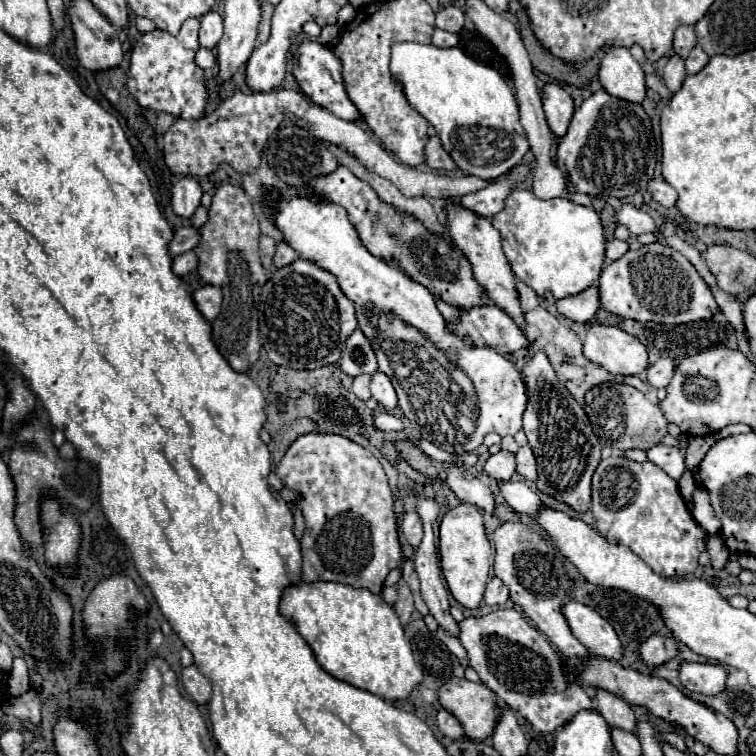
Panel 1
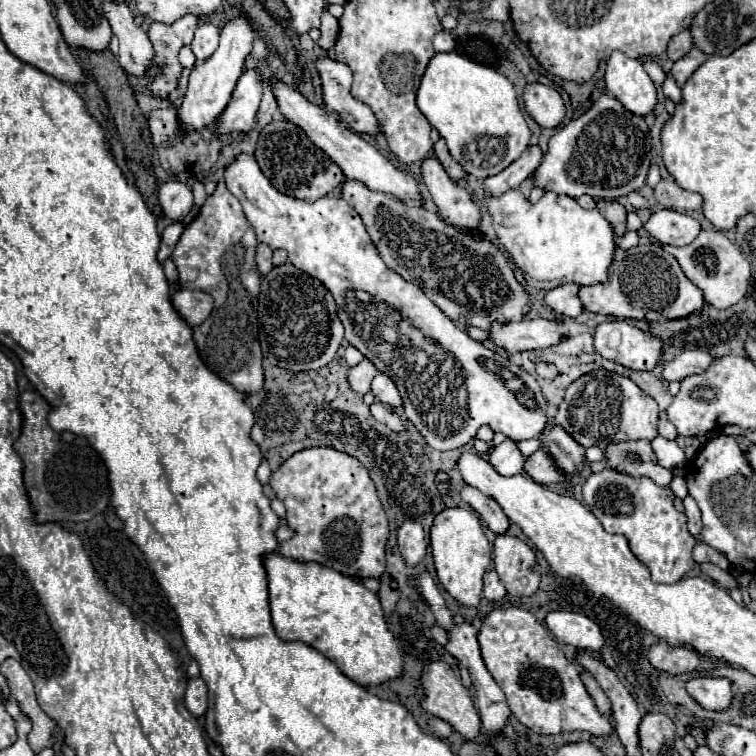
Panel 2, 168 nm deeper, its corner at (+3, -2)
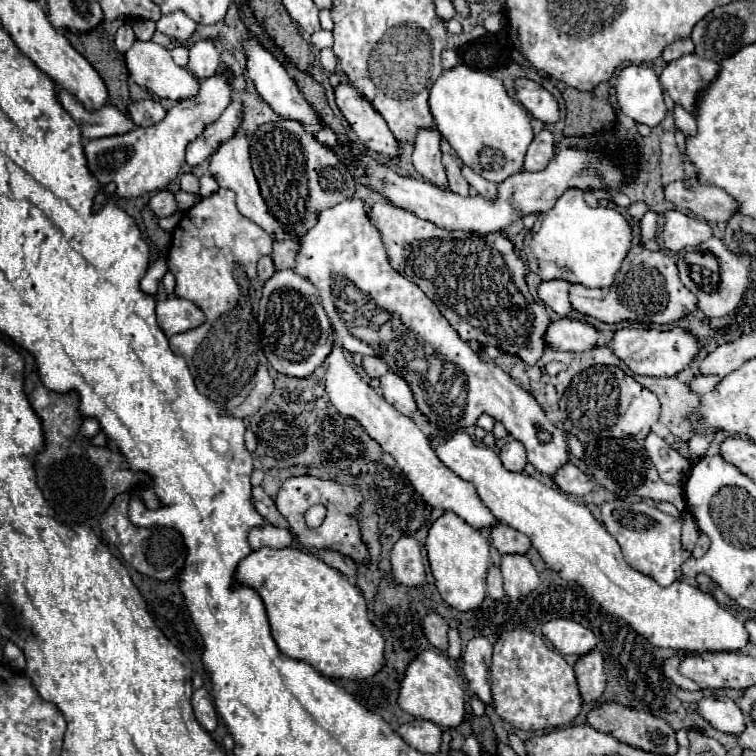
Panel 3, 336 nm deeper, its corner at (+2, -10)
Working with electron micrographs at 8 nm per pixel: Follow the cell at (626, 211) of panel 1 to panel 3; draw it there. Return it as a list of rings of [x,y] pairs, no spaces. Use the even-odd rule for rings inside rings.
[[[666,211],[662,239],[670,251],[682,251],[686,247],[696,247],[712,237],[712,227],[708,221],[694,219],[682,211]]]

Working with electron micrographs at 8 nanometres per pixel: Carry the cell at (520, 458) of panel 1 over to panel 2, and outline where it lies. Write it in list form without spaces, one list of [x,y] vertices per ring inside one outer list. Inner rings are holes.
[[[543,449],[535,451],[531,457],[525,459],[525,467],[523,471],[537,483],[547,485],[547,483],[561,483],[565,477],[557,471],[557,467],[553,467],[553,461],[549,459],[549,455],[545,455]]]

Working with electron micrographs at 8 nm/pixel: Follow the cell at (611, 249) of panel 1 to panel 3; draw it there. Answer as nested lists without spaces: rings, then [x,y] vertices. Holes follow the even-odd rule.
[[[648,209],[646,211],[646,215],[642,217],[642,221],[640,221],[640,233],[642,233],[642,243],[646,243],[648,239],[652,239],[654,235],[656,235],[656,231],[658,231],[658,213],[656,211],[652,211],[652,209]]]

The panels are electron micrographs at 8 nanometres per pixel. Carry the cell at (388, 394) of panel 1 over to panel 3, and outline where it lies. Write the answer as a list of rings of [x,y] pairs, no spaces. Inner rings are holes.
[[[388,371],[382,379],[380,379],[380,389],[382,389],[382,395],[384,399],[396,407],[402,415],[412,415],[418,411],[416,407],[416,399],[414,399],[414,393],[410,389],[410,385],[396,373]]]

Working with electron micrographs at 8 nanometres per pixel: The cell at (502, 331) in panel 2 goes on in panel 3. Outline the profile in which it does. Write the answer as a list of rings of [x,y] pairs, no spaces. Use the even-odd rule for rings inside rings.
[[[564,317],[550,323],[546,343],[558,351],[590,351],[598,345],[600,331],[586,321]]]

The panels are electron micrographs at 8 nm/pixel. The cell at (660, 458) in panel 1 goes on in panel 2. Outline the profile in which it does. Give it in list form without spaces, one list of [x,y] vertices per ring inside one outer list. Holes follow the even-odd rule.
[[[629,441],[629,443],[607,445],[605,455],[609,459],[609,467],[635,477],[639,475],[651,477],[661,487],[669,485],[673,479],[673,473],[657,463],[655,451],[651,449],[649,441]]]

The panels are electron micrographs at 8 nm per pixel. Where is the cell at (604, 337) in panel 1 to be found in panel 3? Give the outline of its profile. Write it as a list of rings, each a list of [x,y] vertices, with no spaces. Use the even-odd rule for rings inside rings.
[[[626,327],[614,333],[612,351],[618,359],[622,359],[636,375],[650,377],[674,377],[680,371],[688,369],[696,359],[700,343],[686,327],[672,327],[666,331],[658,329],[642,329],[642,327]]]

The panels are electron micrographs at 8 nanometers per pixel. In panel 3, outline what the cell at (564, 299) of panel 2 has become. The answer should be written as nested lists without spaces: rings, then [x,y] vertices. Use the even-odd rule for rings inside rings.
[[[552,279],[552,281],[540,281],[538,285],[538,299],[548,305],[550,309],[554,309],[560,317],[566,317],[572,309],[570,301],[568,301],[568,281],[564,279]]]

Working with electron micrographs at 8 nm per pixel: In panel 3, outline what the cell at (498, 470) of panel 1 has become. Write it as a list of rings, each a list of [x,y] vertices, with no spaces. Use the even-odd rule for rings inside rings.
[[[506,441],[500,449],[500,459],[508,471],[524,471],[526,467],[526,449],[518,441]]]

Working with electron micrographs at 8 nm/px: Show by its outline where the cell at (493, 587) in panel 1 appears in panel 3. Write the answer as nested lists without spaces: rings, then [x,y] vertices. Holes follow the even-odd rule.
[[[492,565],[488,569],[488,595],[492,599],[502,599],[504,597],[504,587],[502,587],[502,573],[498,565]]]

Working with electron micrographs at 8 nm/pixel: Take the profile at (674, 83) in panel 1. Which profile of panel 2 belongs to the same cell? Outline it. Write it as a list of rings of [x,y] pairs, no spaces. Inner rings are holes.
[[[667,73],[665,83],[663,83],[663,93],[665,93],[669,99],[673,99],[673,103],[679,103],[679,101],[681,101],[681,87],[675,83],[673,73]]]

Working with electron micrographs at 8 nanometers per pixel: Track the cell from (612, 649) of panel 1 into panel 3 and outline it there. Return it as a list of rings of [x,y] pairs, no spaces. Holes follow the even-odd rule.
[[[552,619],[544,623],[542,635],[548,643],[554,645],[562,655],[584,655],[596,647],[596,637],[590,629],[582,627],[570,619]]]

